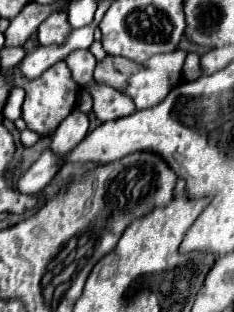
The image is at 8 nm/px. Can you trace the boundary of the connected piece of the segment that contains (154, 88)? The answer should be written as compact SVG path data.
M173 51L147 59L139 65L135 75L131 75L123 95L127 95L137 109L159 105L171 93L171 89L179 85L177 73L181 73L185 57L185 51Z

